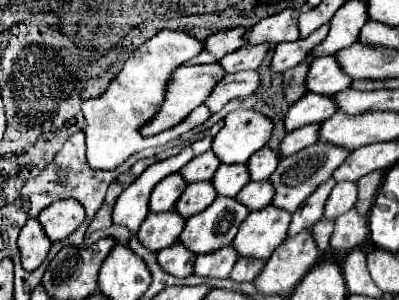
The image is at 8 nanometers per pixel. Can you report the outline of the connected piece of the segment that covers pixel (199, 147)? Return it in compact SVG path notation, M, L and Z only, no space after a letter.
M204 137L204 139L194 141L186 149L182 149L178 155L150 165L128 189L120 193L112 211L112 225L122 225L132 235L136 235L136 231L140 229L142 221L148 215L148 197L154 185L160 179L180 171L190 159L194 159L200 153L206 153L210 147L212 147L212 137Z

